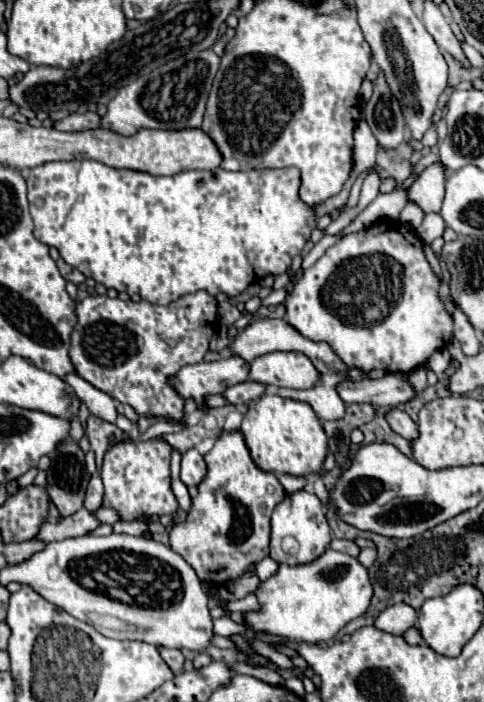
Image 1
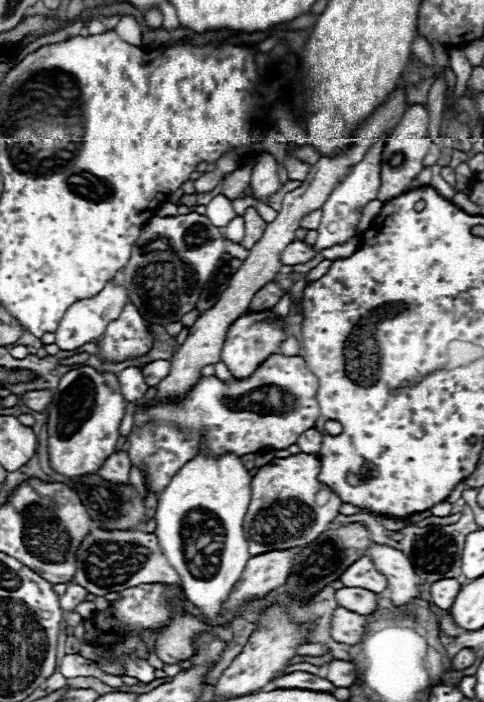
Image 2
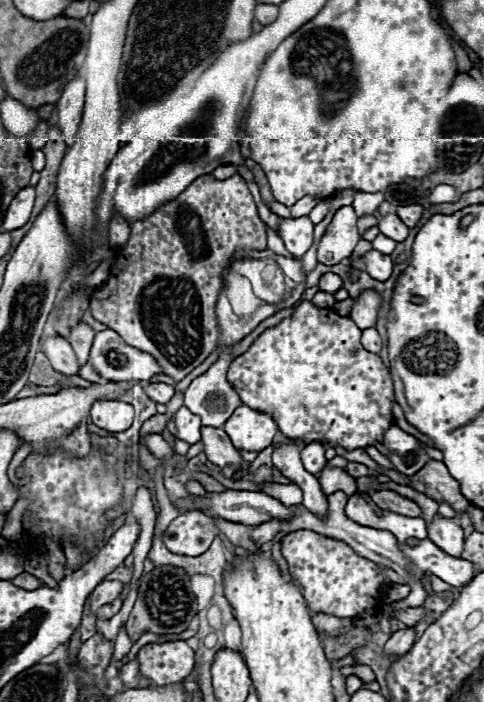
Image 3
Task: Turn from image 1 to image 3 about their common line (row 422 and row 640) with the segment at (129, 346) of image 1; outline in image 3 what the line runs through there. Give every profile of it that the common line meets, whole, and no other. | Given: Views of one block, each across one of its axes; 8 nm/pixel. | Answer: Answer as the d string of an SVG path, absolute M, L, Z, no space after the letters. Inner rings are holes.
M178 640L166 644L146 644L138 652L140 674L150 680L150 684L166 686L182 682L194 668L194 650Z

